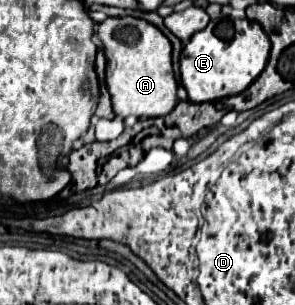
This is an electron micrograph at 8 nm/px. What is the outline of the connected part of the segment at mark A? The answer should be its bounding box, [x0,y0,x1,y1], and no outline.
[97,16,177,118]

